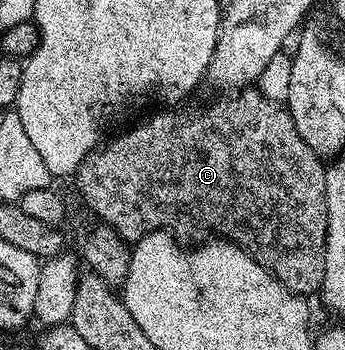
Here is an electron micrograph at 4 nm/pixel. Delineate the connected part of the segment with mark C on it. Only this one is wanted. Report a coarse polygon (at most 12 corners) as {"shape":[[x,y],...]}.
{"shape":[[242,88],[78,165],[127,244],[194,217],[322,285],[326,166]]}

